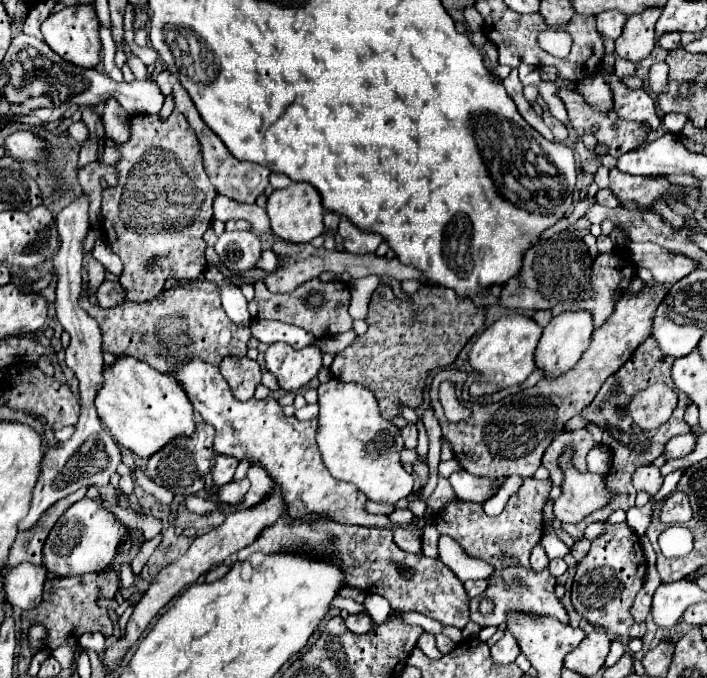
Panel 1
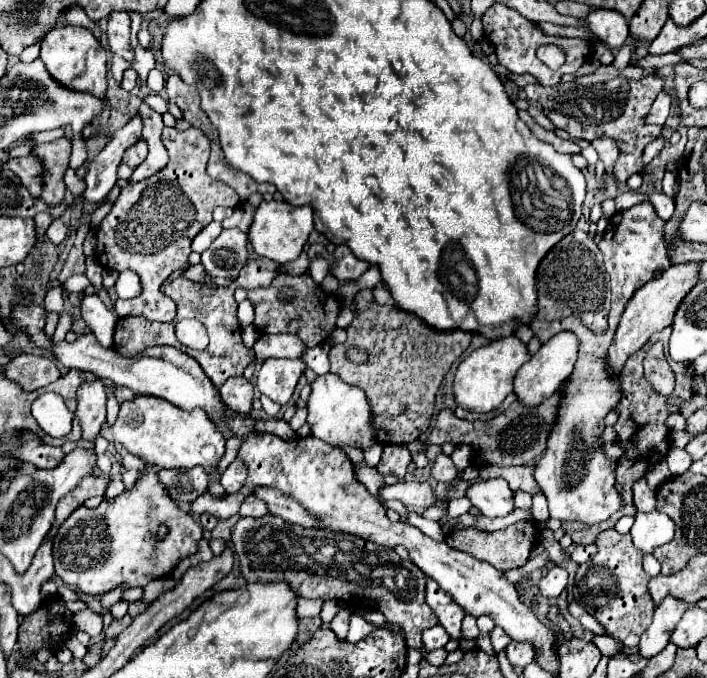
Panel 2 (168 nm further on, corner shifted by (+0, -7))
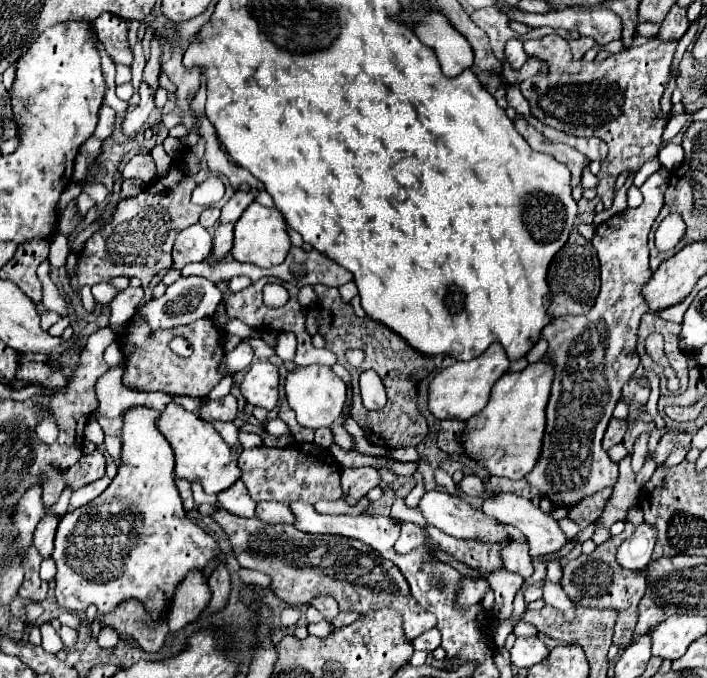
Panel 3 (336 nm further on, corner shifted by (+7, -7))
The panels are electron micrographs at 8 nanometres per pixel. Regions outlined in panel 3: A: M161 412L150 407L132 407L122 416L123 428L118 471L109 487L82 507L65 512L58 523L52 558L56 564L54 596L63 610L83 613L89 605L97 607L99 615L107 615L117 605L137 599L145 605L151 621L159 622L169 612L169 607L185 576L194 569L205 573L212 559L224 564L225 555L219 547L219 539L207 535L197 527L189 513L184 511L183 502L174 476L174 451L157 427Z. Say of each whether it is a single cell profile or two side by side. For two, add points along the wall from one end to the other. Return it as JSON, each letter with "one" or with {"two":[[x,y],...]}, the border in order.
{"A":"one"}

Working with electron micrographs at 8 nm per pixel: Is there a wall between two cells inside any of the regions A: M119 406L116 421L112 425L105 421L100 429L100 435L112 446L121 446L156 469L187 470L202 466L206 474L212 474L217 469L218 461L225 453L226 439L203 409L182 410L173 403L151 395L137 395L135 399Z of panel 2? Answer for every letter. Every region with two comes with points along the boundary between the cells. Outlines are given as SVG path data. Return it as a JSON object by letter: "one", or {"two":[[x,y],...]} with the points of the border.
{"A":"one"}

